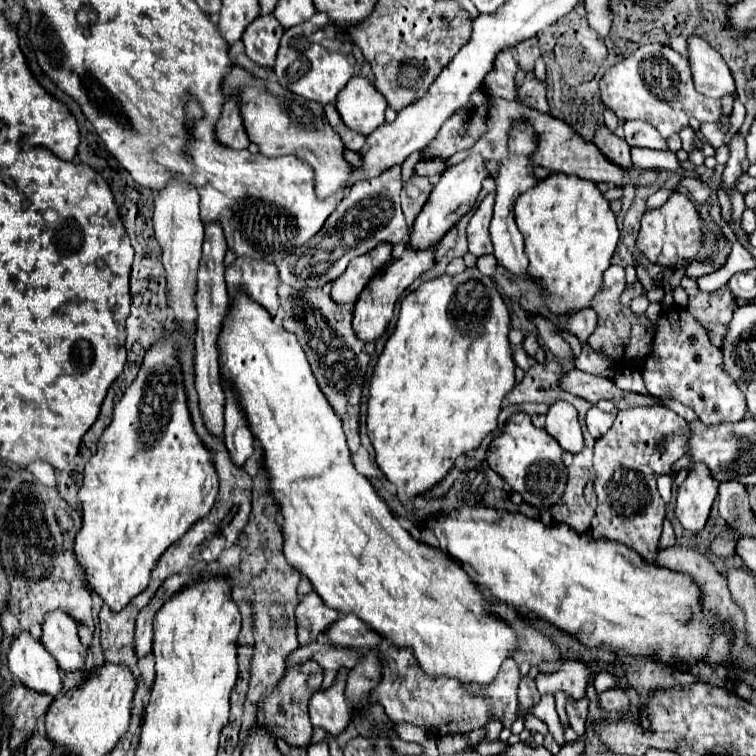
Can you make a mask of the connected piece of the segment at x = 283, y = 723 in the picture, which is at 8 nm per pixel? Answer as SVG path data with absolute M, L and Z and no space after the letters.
M306 661L306 663L292 665L286 669L282 681L264 699L264 713L266 713L264 727L270 731L270 735L274 739L284 739L292 747L310 745L314 729L308 719L308 699L312 693L316 693L320 689L322 681L324 681L324 669L316 661Z

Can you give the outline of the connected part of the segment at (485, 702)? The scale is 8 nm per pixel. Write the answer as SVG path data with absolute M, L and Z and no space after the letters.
M388 647L380 653L384 663L384 679L380 687L372 691L372 699L378 701L386 715L394 723L412 723L432 731L432 735L468 735L480 729L488 715L496 715L506 729L516 721L518 711L518 686L521 674L514 659L504 661L496 679L484 687L484 695L468 695L462 683L452 677L428 677L420 667L416 667L410 651L398 651L398 647Z

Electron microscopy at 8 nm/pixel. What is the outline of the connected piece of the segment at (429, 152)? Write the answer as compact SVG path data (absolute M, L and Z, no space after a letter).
M476 91L470 99L470 103L450 117L446 125L442 125L436 139L426 147L424 157L442 157L448 161L454 153L468 149L474 145L474 141L484 133L484 115L486 115L486 99L482 91Z

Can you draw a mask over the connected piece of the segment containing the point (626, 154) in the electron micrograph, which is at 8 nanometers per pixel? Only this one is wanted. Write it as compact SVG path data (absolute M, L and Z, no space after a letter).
M600 125L596 129L594 143L610 161L614 161L618 165L624 165L624 167L632 165L632 161L630 161L630 145L624 141L624 137L618 137L606 125Z

